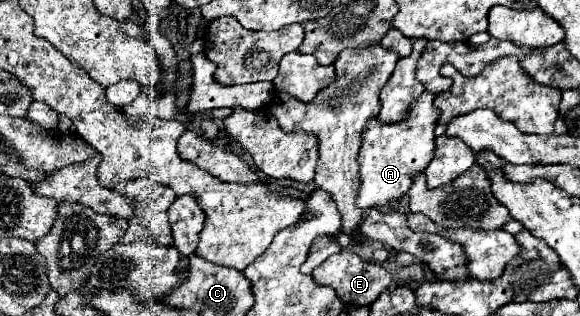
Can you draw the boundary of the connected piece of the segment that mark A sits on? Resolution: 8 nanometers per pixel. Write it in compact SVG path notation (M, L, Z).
M422 92L420 100L412 104L412 116L404 124L380 124L378 118L368 124L362 136L360 148L360 170L358 170L358 208L382 208L388 200L400 198L412 186L412 176L424 172L434 152L434 128L436 128L436 106L432 104L432 92Z

